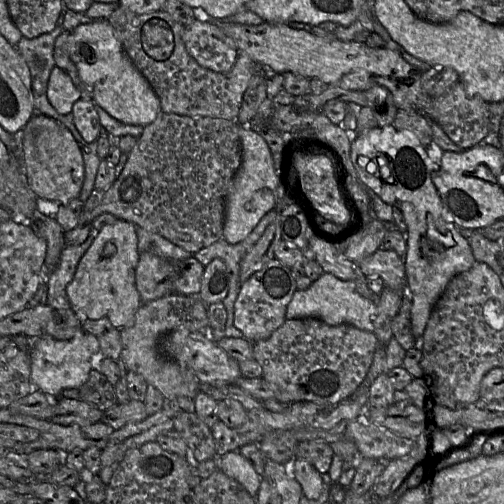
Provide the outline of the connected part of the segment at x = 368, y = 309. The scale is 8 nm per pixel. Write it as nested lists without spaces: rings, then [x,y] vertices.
[[[323,273],[306,290],[297,290],[287,306],[287,319],[315,318],[331,325],[351,325],[367,332],[374,331],[376,305],[363,297],[353,282],[343,281],[329,273]]]

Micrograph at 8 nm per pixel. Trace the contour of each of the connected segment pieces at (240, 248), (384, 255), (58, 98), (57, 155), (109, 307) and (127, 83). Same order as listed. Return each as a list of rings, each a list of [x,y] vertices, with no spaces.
[[[276,210],[265,214],[252,232],[238,244],[229,244],[224,238],[210,246],[204,247],[194,253],[203,266],[207,266],[214,259],[222,259],[225,262],[228,274],[228,294],[223,300],[227,319],[225,336],[229,338],[243,338],[242,333],[234,326],[234,305],[240,290],[240,265],[246,254],[253,248],[264,234],[266,228],[277,218]]]
[[[378,249],[357,264],[366,277],[378,277],[382,279],[385,287],[405,292],[405,264],[403,258],[396,252]]]
[[[55,67],[49,77],[47,98],[58,113],[68,115],[71,114],[74,103],[81,99],[81,92],[64,71]]]
[[[35,113],[22,130],[21,164],[30,188],[51,205],[78,198],[85,175],[81,150],[71,131],[58,120]]]
[[[117,219],[99,230],[67,286],[71,307],[83,319],[106,318],[119,330],[134,324],[135,314],[142,304],[135,285],[135,269],[140,257],[137,243],[135,225],[125,220]]]
[[[96,19],[69,32],[68,54],[95,103],[115,119],[125,124],[146,126],[163,113],[157,94],[126,55],[107,19]]]

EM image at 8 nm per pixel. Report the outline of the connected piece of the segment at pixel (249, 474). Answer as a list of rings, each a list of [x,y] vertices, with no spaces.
[[[238,451],[228,452],[218,457],[217,462],[217,469],[241,484],[251,496],[257,495],[261,477]]]

